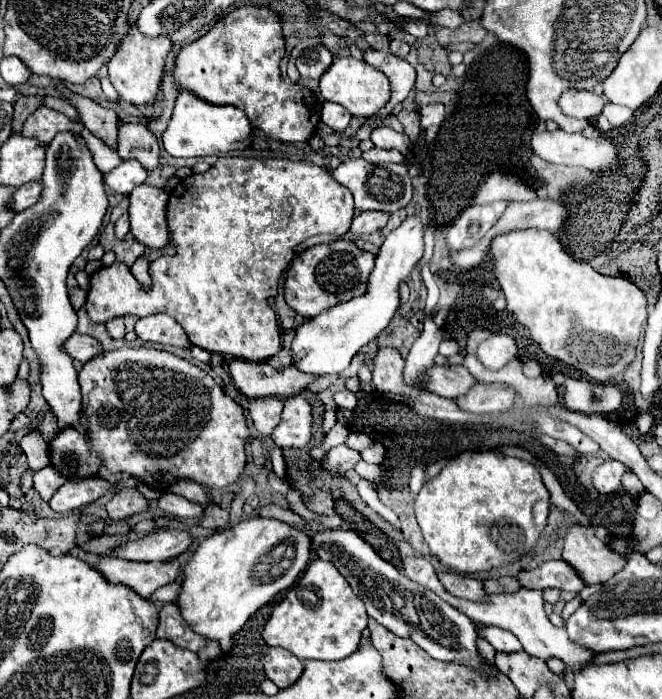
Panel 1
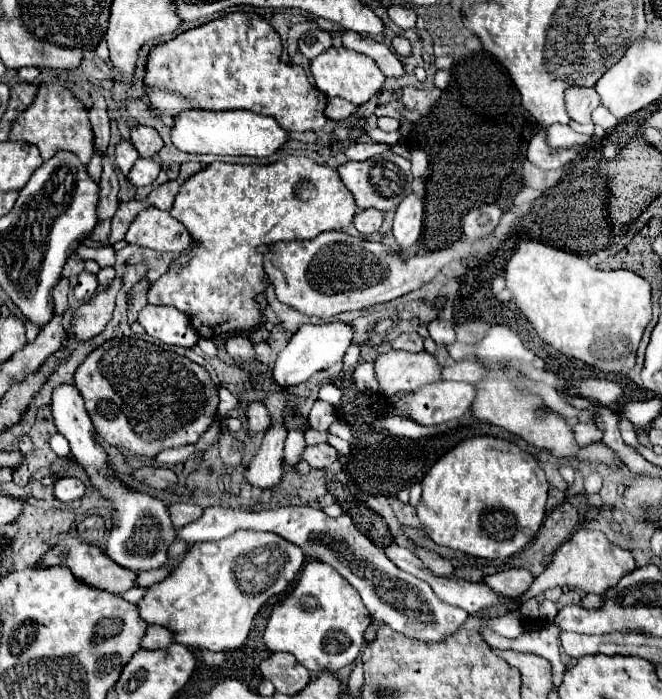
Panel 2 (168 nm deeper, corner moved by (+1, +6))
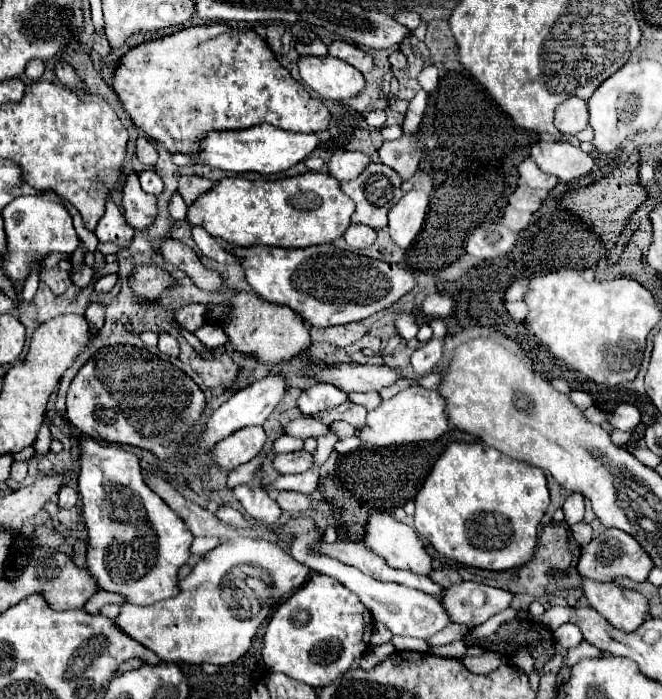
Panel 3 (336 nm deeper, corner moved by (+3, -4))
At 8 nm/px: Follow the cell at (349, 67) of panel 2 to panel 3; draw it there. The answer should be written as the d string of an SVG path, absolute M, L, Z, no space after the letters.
M305 57L297 61L301 79L323 99L343 101L355 97L363 87L363 75L337 57Z

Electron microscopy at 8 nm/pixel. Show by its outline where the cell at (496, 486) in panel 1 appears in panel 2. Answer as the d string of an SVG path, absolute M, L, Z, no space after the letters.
M470 437L458 443L455 449L435 461L421 485L423 495L417 503L417 517L437 545L445 545L471 557L503 561L531 543L543 523L545 501L549 495L549 483L537 459L514 442L495 437Z

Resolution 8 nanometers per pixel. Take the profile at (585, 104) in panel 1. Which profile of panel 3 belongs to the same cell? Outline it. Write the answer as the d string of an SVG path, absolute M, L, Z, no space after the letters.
M571 97L555 109L555 127L561 133L577 133L583 131L589 123L587 103L583 99Z

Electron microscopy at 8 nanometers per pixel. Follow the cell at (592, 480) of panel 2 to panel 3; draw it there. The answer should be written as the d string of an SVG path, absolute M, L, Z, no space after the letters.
M569 495L567 501L563 503L563 513L565 513L565 525L575 525L579 521L583 521L583 511L585 511L585 497L583 495Z

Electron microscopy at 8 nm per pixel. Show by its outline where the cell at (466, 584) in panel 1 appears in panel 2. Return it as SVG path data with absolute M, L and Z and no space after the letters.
M415 549L415 555L419 555L419 559L427 565L427 569L431 569L437 575L451 577L455 573L455 567L447 559L439 557L437 553L431 553L431 551L425 551L425 549Z

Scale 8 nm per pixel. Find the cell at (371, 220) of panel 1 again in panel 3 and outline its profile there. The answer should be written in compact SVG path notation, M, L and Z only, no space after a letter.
M351 225L347 231L345 231L345 241L353 247L353 249L363 249L363 247L369 247L373 245L375 237L377 237L377 231L373 231L371 227L363 227L363 225Z

